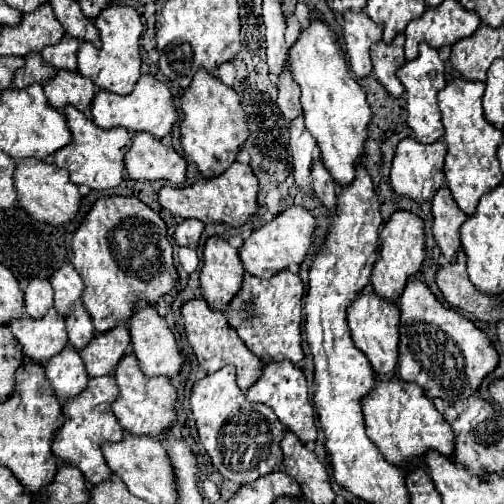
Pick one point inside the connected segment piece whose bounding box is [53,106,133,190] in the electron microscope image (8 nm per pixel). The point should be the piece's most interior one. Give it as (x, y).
(95, 157)

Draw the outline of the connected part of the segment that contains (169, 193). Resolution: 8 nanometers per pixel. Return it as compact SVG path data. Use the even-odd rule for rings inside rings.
M235 162L233 166L229 166L225 174L217 178L197 180L189 188L165 186L159 192L159 204L177 218L195 218L201 220L203 224L225 222L229 226L243 226L251 222L251 218L257 214L257 178L251 166Z

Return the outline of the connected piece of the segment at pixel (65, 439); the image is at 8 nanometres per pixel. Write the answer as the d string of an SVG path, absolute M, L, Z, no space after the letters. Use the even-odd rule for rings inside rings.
M101 376L101 378L91 378L89 388L73 398L71 402L63 404L63 414L65 414L65 424L59 428L53 440L53 454L57 456L59 462L71 464L81 470L87 482L93 486L109 480L113 474L111 468L107 466L101 446L105 442L121 442L123 440L123 430L111 410L111 404L119 398L119 390L115 384L113 376Z

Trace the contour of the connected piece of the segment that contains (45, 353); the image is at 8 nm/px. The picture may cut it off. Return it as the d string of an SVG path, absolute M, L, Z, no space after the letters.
M51 308L41 320L33 320L29 316L13 320L9 330L21 342L25 356L41 366L57 356L69 342L65 320L55 312L55 308Z

